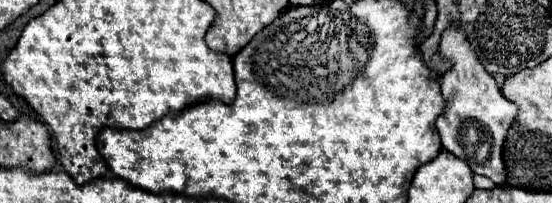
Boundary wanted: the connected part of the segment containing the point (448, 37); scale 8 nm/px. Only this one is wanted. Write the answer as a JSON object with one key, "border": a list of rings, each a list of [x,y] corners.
{"border":[[[454,22],[452,26],[448,26],[442,32],[442,40],[438,46],[438,54],[442,56],[444,62],[450,64],[450,70],[446,70],[440,78],[440,88],[442,88],[442,96],[444,96],[444,112],[440,114],[440,118],[436,120],[436,128],[442,140],[442,146],[452,152],[454,156],[458,156],[460,160],[464,160],[476,174],[488,176],[492,182],[502,184],[504,182],[504,162],[502,162],[502,146],[504,146],[504,138],[508,132],[508,126],[512,126],[514,118],[516,118],[516,104],[510,102],[508,98],[504,98],[504,94],[500,92],[494,76],[490,72],[486,72],[484,64],[478,60],[474,48],[468,42],[468,36],[464,32],[464,28]]]}

